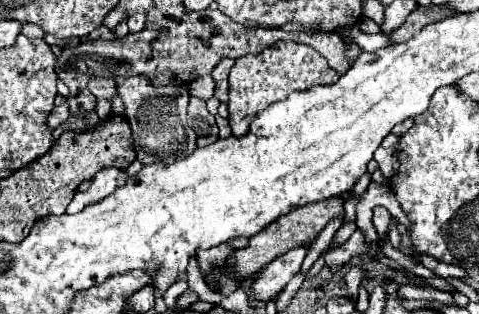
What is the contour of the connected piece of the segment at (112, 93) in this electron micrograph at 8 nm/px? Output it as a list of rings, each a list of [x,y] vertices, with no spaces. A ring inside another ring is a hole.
[[[101,77],[91,79],[89,81],[89,89],[91,89],[91,93],[97,99],[111,101],[113,97],[117,97],[117,83],[115,83],[115,79],[101,79]]]

